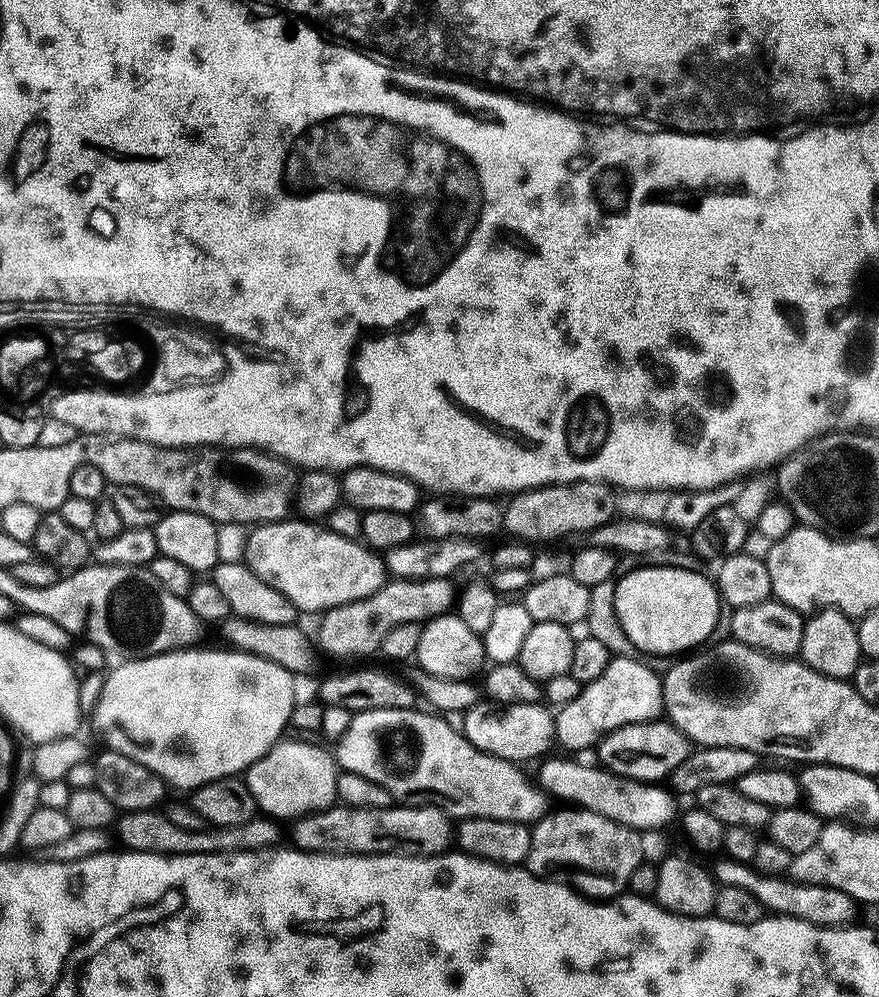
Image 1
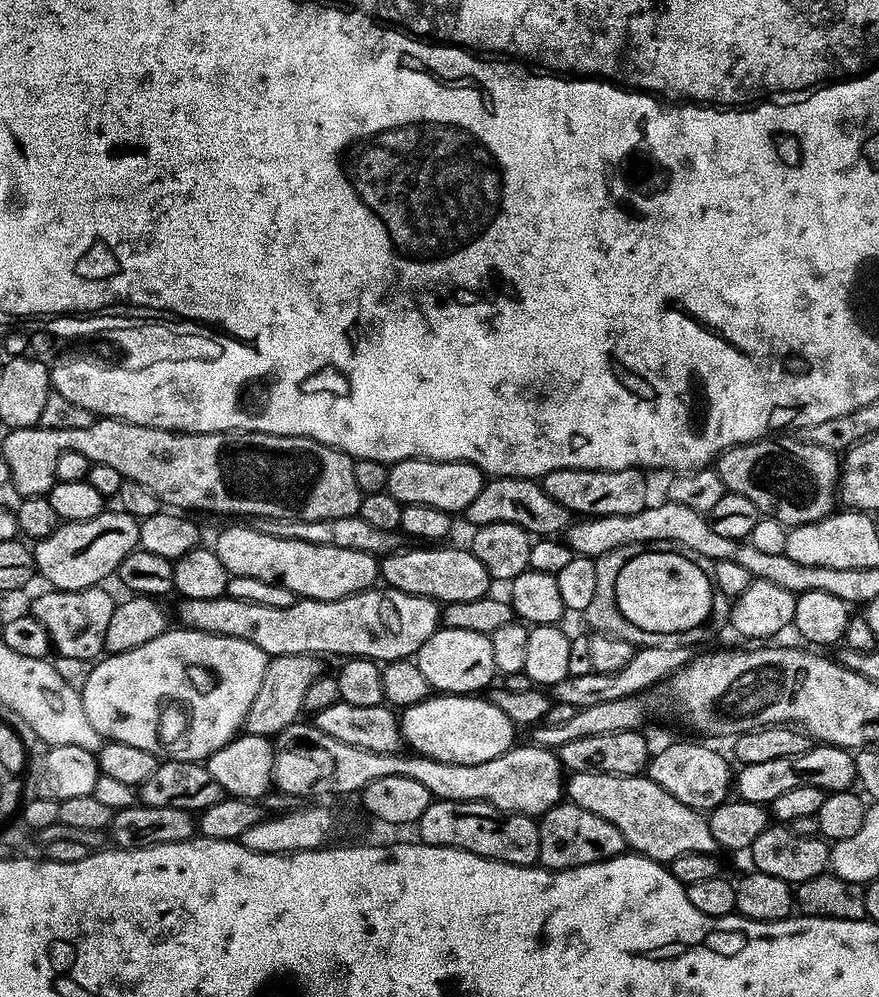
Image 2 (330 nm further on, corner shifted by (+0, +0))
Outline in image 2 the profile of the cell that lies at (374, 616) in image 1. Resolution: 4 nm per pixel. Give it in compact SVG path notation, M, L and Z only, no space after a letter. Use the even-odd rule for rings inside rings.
M286 654L271 657L266 666L266 674L262 678L262 686L258 686L254 702L250 702L243 731L249 736L275 738L279 732L286 730L286 726L297 723L301 719L300 712L305 711L304 699L306 690L310 690L310 682L322 675L320 664L321 661L315 656Z

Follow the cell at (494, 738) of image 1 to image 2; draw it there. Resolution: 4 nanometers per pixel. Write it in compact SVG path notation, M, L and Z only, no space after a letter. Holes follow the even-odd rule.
M432 694L427 700L412 704L399 713L398 732L403 743L405 740L412 747L409 749L417 756L451 764L477 764L490 762L490 758L498 758L498 754L513 747L515 740L512 739L518 728L510 722L510 718L506 718L506 714L502 714L502 710L498 710L498 706L492 704L491 699L481 698L476 694Z

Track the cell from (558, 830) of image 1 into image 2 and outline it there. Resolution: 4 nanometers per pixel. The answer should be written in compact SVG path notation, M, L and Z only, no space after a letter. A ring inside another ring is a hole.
M561 802L544 813L538 820L540 826L540 859L539 863L549 870L577 868L587 864L597 864L621 855L626 845L618 826L582 810L582 806L571 802Z

